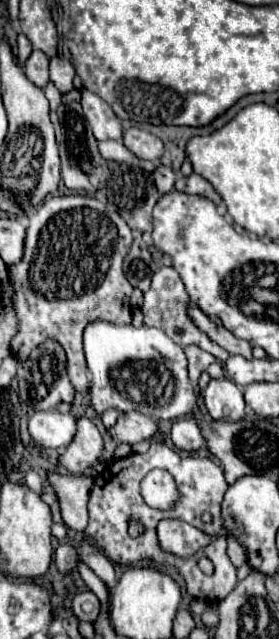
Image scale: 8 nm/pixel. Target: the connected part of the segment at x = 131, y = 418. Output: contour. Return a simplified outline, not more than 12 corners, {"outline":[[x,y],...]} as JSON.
{"outline":[[139,411],[121,413],[109,435],[117,443],[151,439],[159,425]]}

